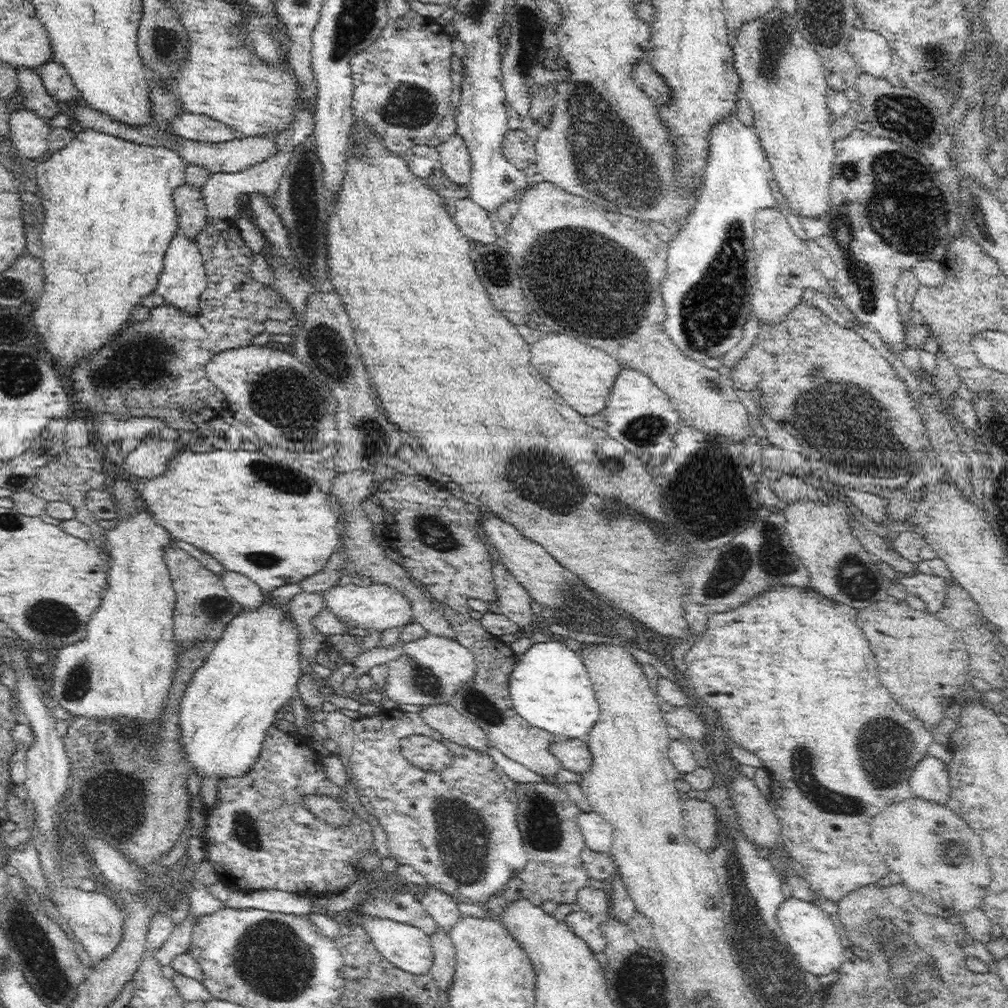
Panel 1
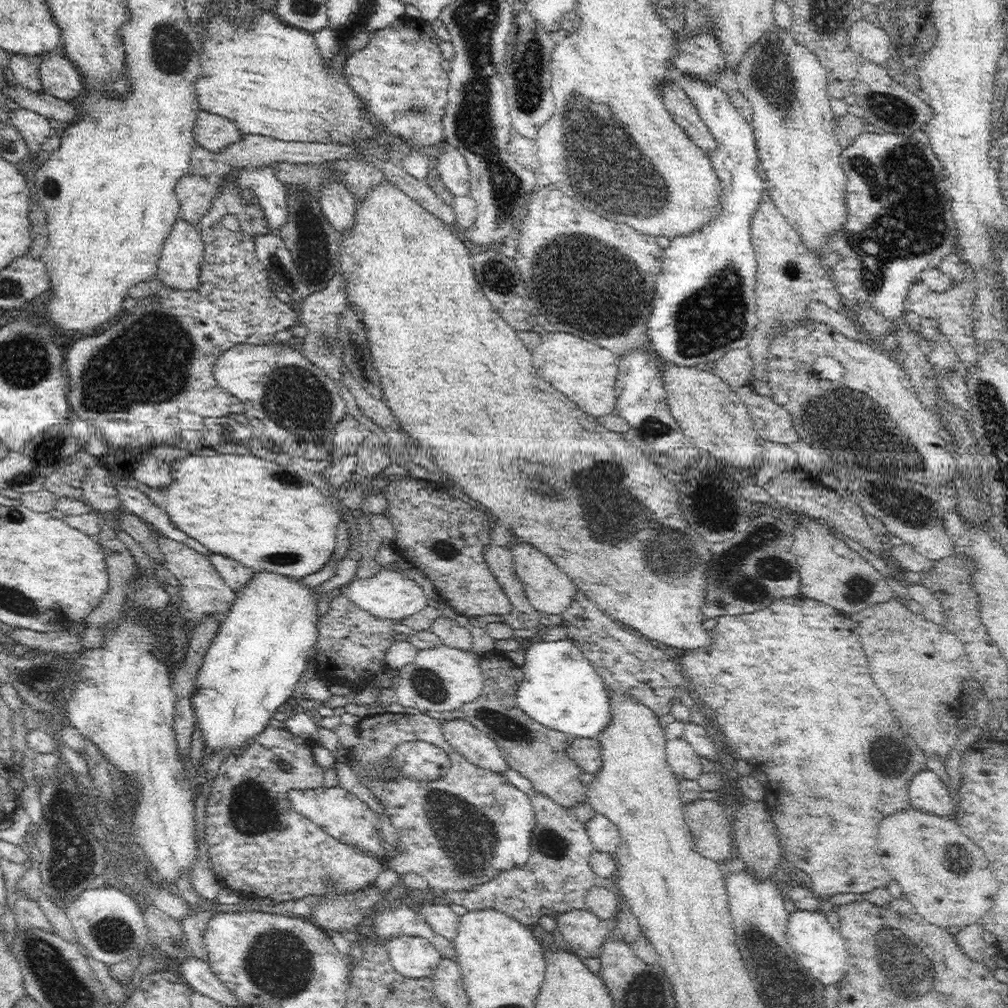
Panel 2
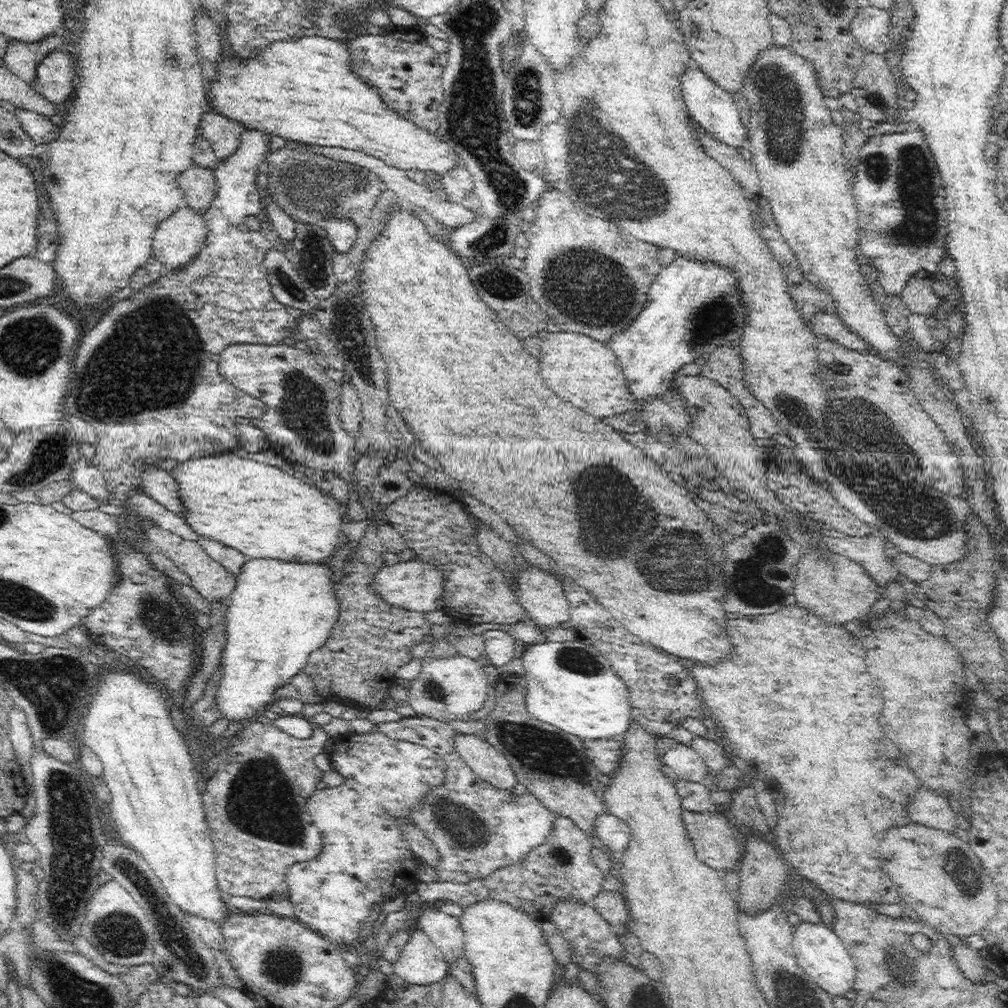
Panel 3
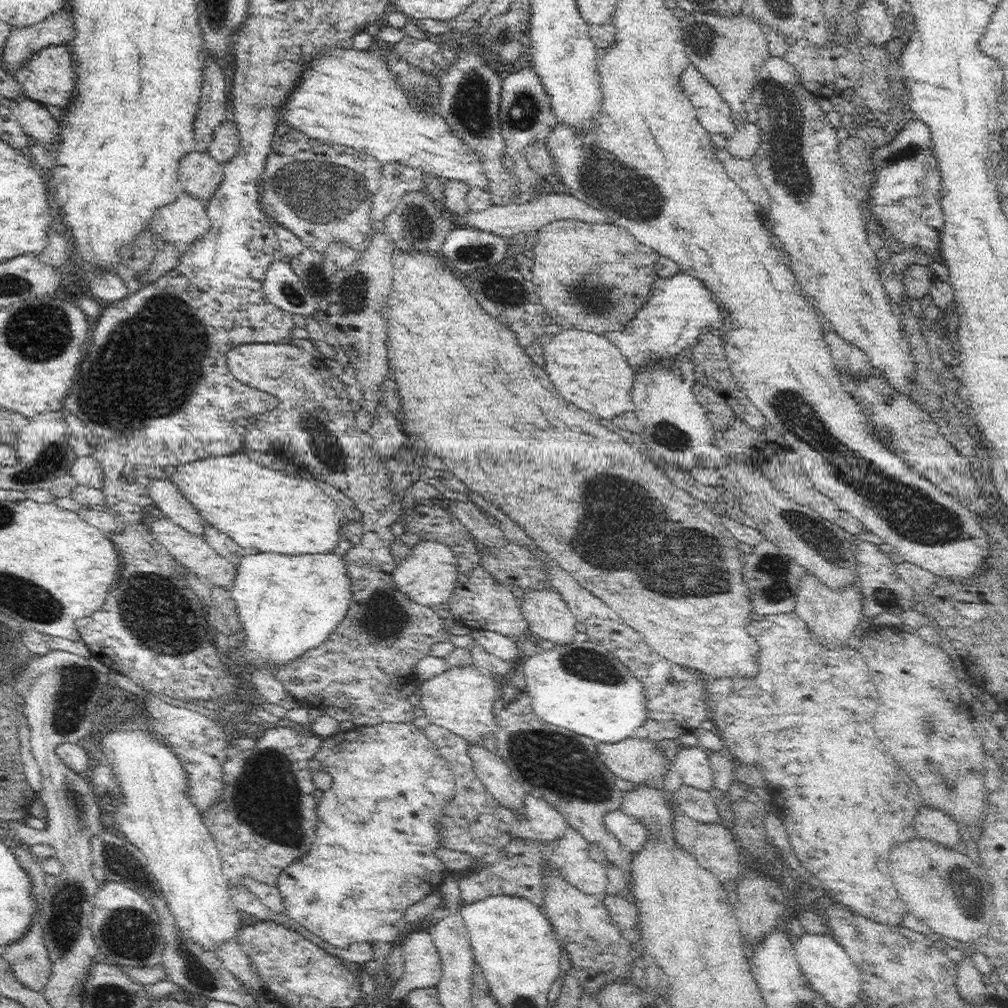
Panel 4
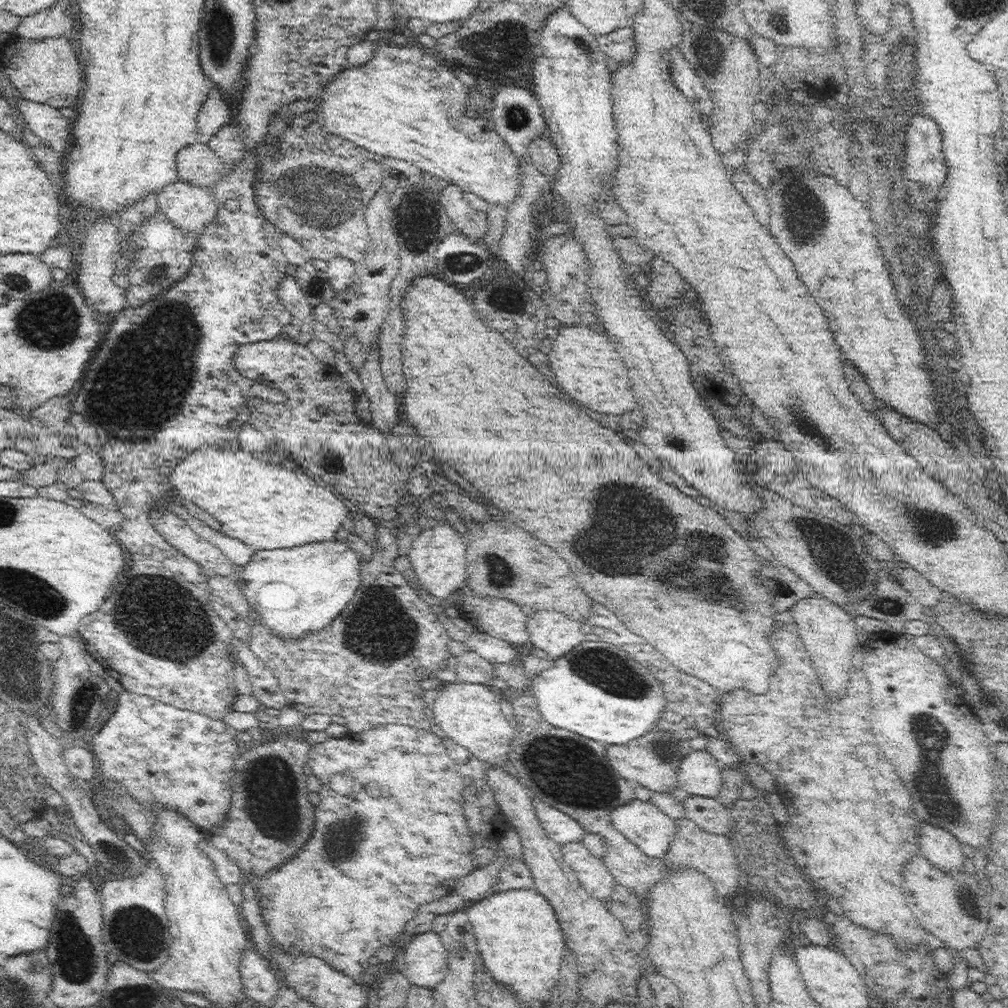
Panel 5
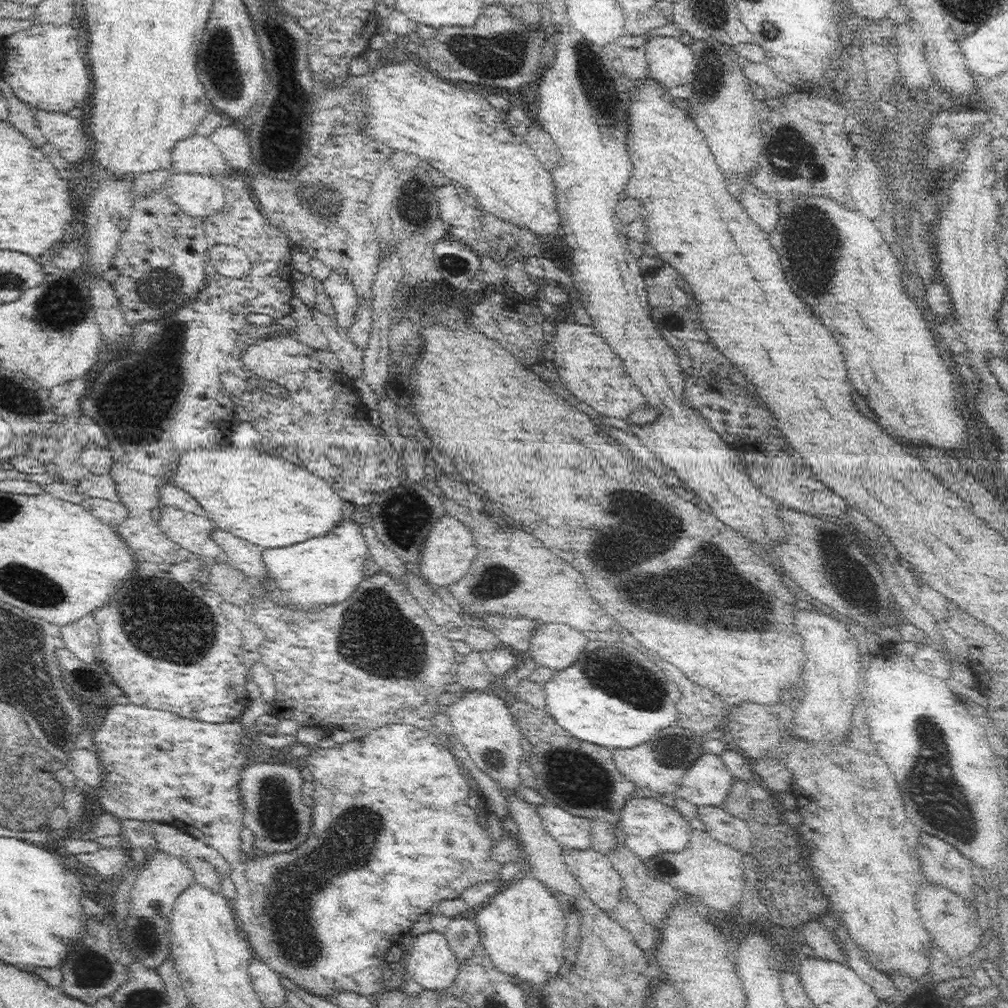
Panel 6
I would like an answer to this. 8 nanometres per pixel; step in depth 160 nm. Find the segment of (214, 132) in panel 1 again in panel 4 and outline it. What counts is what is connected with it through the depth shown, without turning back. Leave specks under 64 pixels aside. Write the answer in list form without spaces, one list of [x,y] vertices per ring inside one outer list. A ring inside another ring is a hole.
[[[224,121],[216,128],[208,152],[218,162],[225,164],[241,152],[241,148],[241,134],[235,121]]]

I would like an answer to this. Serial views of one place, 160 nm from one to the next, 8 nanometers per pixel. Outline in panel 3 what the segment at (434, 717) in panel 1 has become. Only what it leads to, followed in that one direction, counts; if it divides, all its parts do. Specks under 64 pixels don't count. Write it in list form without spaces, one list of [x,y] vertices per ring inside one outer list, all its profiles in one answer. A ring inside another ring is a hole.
[[[458,733],[455,749],[480,779],[500,791],[512,794],[519,780],[506,757],[486,739]]]

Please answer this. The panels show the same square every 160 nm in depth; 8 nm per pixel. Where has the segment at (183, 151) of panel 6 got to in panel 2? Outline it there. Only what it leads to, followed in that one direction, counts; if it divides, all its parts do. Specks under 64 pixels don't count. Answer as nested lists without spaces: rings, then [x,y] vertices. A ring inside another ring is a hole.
[[[186,173],[179,178],[175,188],[181,204],[181,216],[192,223],[199,220],[208,212],[211,202],[217,194],[217,185],[208,182],[204,175]]]

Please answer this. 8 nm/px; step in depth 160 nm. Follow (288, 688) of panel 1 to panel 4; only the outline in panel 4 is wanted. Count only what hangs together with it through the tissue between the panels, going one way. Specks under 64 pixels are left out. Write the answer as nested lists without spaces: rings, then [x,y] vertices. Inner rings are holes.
[[[333,550],[320,554],[260,552],[254,556],[239,558],[230,591],[241,614],[243,624],[241,637],[247,639],[247,648],[251,650],[249,656],[258,656],[259,660],[266,661],[269,665],[269,662],[274,660],[296,658],[304,650],[315,649],[329,638],[348,612],[353,595],[353,582],[346,554],[336,554]]]

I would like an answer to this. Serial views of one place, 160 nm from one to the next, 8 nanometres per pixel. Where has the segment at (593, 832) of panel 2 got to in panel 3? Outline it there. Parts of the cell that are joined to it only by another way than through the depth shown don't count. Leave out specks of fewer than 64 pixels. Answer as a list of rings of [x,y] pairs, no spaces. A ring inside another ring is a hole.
[[[608,812],[600,815],[596,821],[596,831],[613,855],[620,856],[628,850],[630,840],[632,840],[632,829],[630,829],[630,824],[615,814]]]

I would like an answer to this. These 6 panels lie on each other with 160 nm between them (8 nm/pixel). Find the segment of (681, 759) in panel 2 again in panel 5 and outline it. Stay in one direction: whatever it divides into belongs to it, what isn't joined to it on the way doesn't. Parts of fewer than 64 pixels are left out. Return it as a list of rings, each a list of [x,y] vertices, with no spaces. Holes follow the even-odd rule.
[[[693,750],[680,765],[677,784],[689,796],[716,799],[723,787],[723,769],[707,750]]]

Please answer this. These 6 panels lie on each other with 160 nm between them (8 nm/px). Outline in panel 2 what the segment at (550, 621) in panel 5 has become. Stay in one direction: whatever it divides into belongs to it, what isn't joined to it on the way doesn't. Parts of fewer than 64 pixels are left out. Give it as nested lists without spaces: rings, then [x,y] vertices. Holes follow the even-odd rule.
[[[514,542],[510,546],[514,555],[515,567],[523,584],[528,603],[542,616],[561,614],[570,606],[572,594],[577,592],[576,586],[567,574],[564,574],[544,553],[528,543]]]

